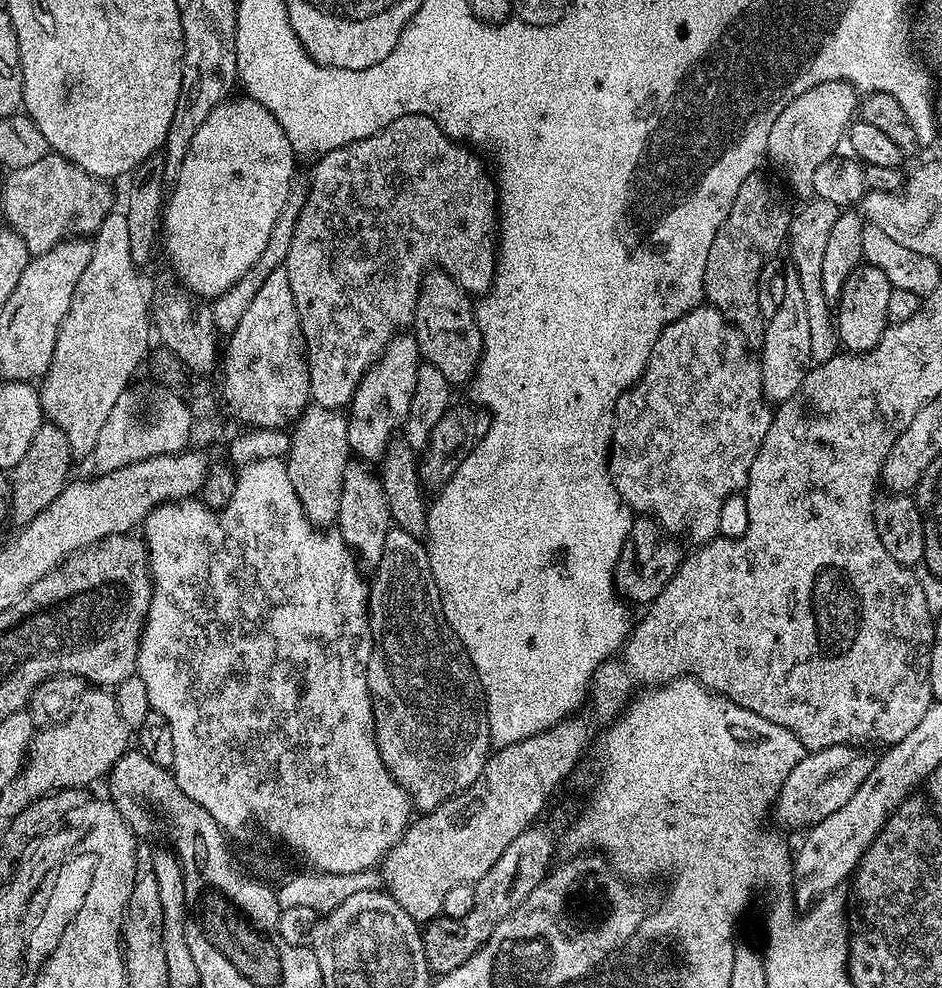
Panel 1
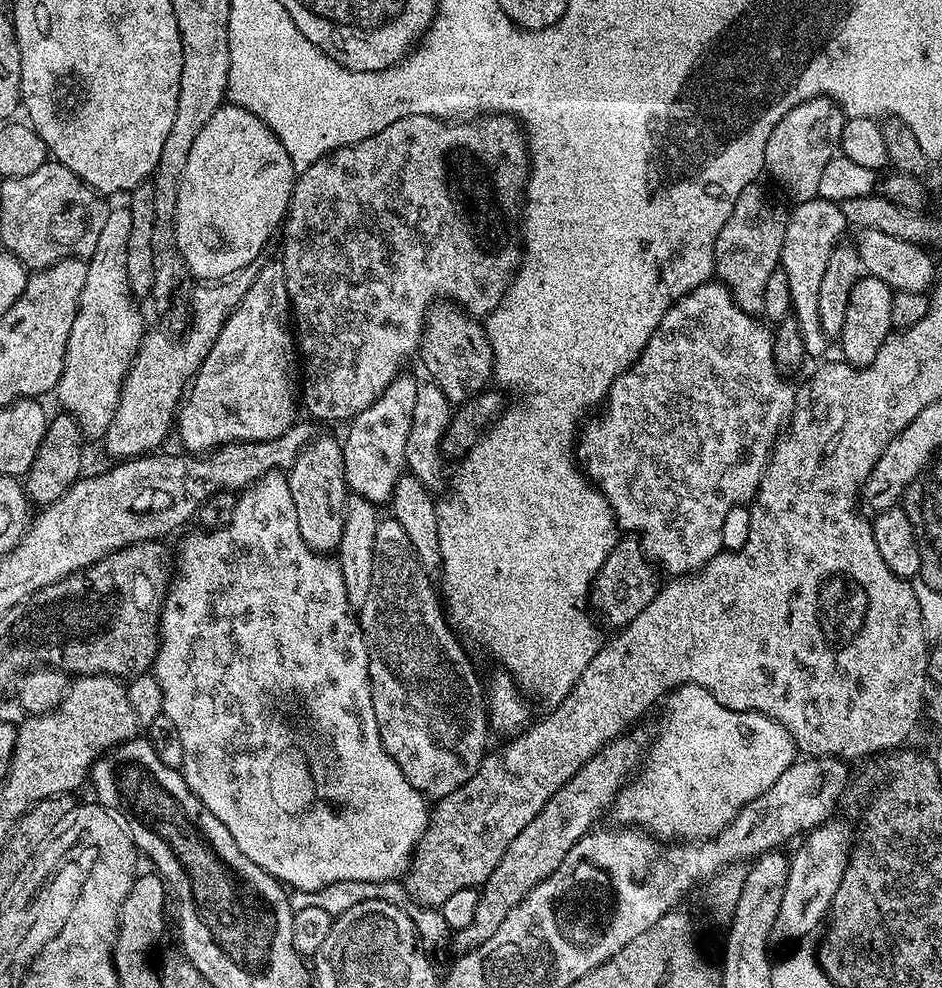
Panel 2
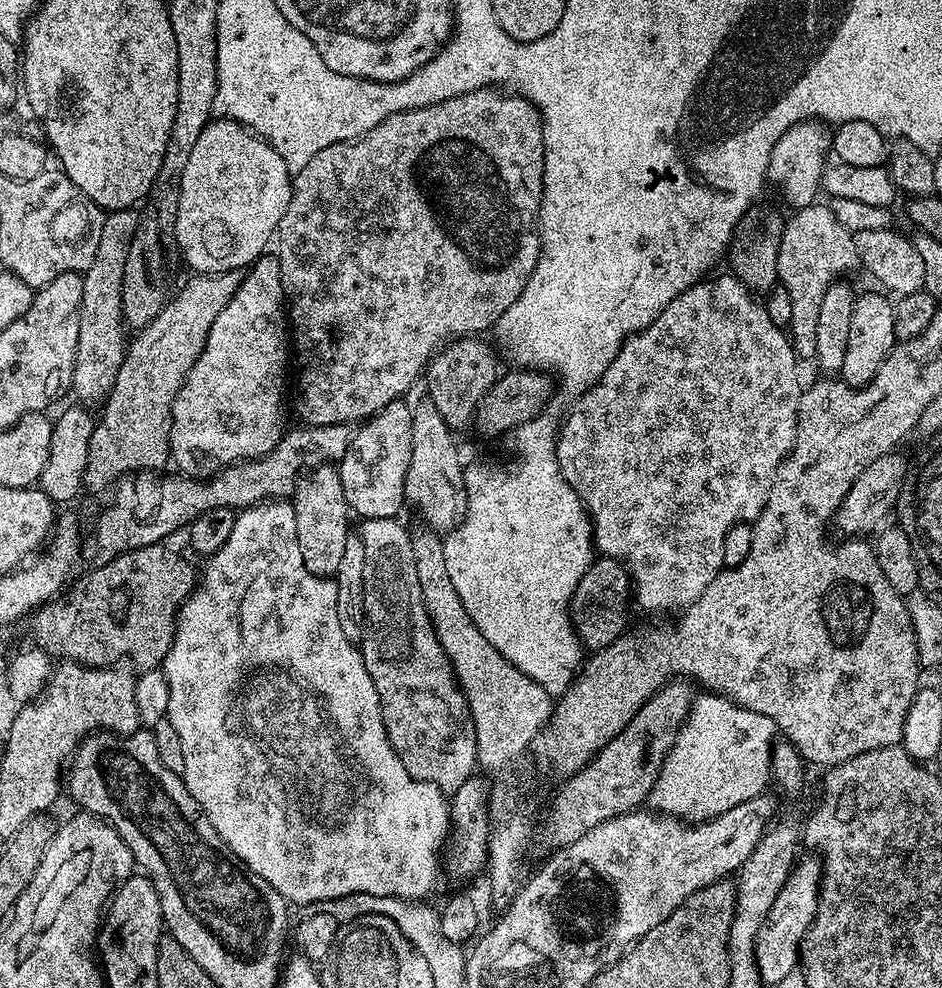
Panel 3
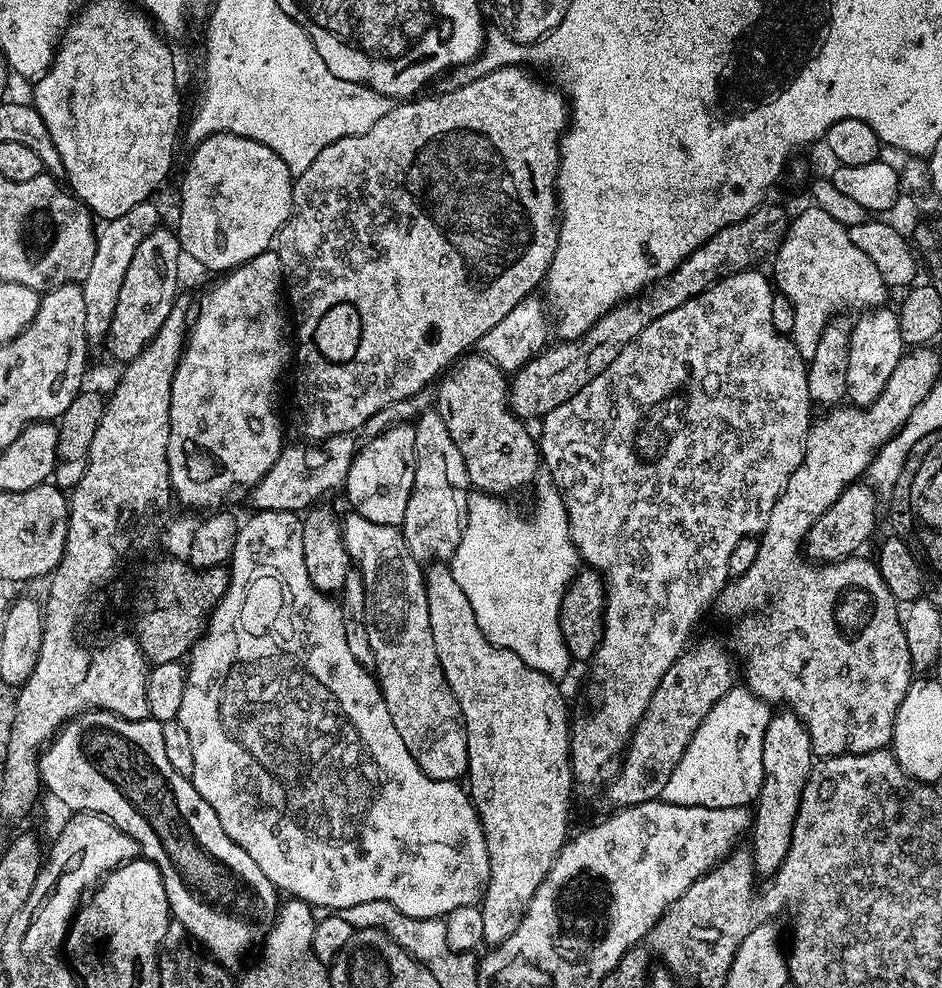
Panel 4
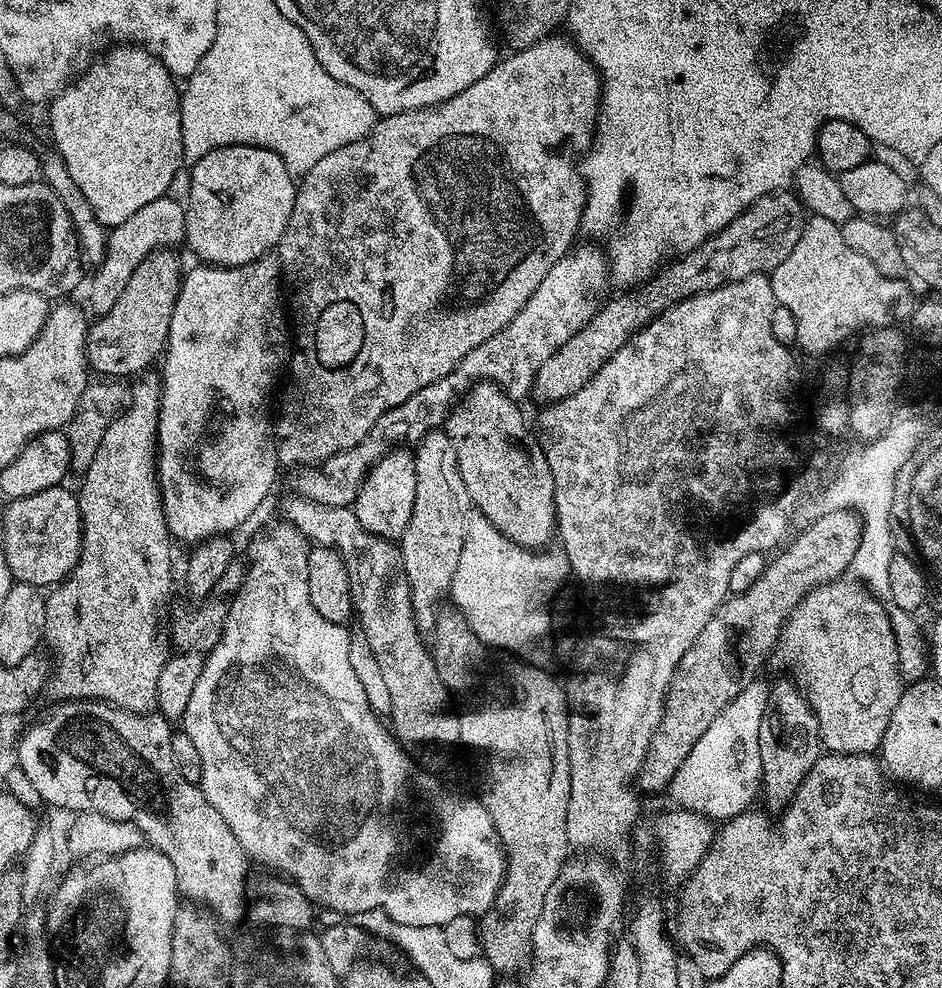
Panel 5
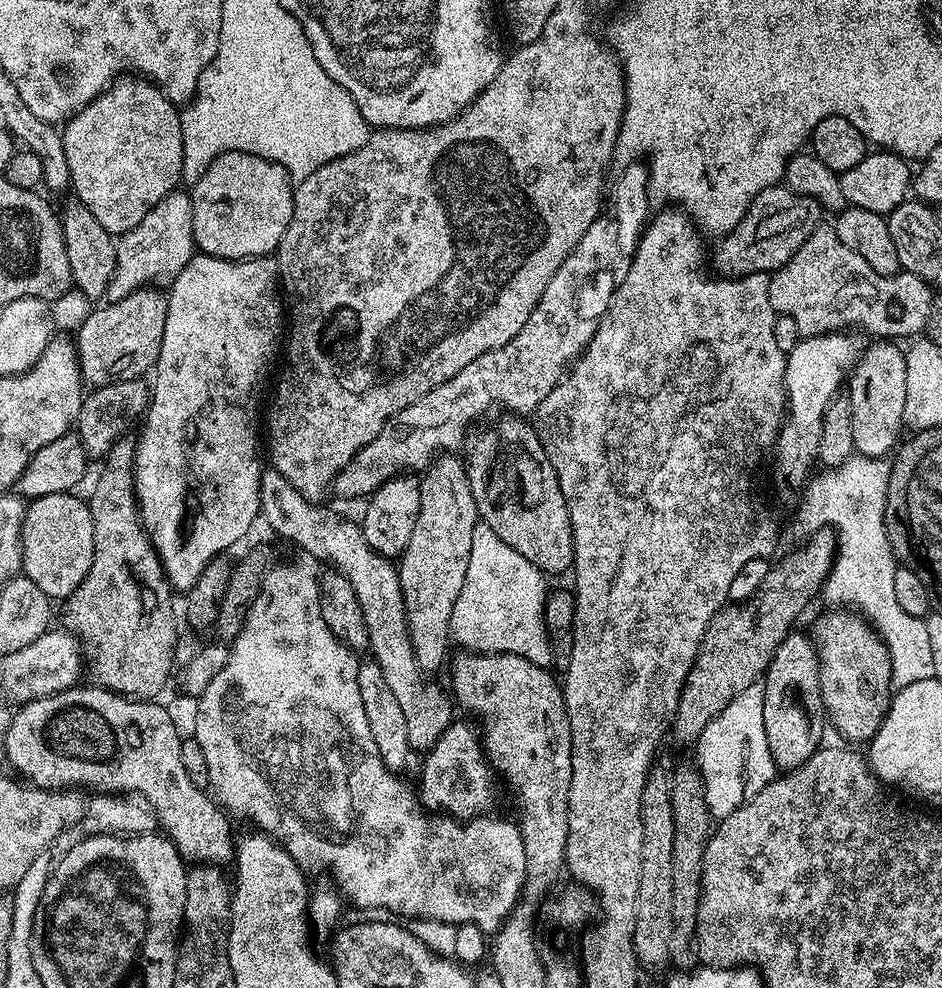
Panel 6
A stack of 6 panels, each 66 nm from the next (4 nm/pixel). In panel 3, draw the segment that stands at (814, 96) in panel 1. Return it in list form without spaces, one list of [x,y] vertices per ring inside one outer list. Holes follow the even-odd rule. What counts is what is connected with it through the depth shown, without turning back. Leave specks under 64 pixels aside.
[[[804,121],[791,127],[772,148],[767,181],[774,184],[791,209],[804,208],[817,201],[831,153],[831,133],[831,129],[821,121]]]

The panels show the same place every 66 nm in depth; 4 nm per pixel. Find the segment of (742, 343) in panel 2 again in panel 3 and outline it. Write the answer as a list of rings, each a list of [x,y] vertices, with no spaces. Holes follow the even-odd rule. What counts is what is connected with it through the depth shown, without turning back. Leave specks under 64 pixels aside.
[[[725,274],[720,276],[717,280],[711,278],[705,279],[703,282],[694,284],[692,287],[685,290],[681,296],[674,298],[674,302],[670,302],[664,309],[660,311],[660,316],[655,322],[644,329],[643,332],[637,332],[634,336],[629,336],[627,340],[620,347],[620,352],[614,358],[614,362],[610,364],[607,370],[600,376],[600,381],[594,387],[588,389],[575,401],[576,404],[568,412],[568,417],[562,420],[558,428],[558,435],[556,437],[556,457],[558,458],[558,466],[562,470],[562,474],[566,478],[566,482],[576,491],[576,497],[584,503],[585,508],[588,509],[588,515],[592,518],[592,534],[594,537],[594,544],[597,549],[600,548],[609,556],[609,561],[619,562],[628,569],[630,577],[630,588],[634,593],[634,600],[636,596],[636,604],[644,612],[673,612],[679,613],[681,610],[691,606],[694,601],[702,594],[702,590],[706,590],[706,586],[710,586],[710,582],[715,578],[724,568],[723,551],[725,549],[726,534],[736,524],[747,524],[755,522],[762,514],[762,510],[766,506],[766,498],[770,494],[770,486],[774,482],[776,472],[780,469],[780,464],[788,457],[789,452],[792,451],[794,442],[796,441],[796,431],[798,430],[798,406],[800,405],[800,394],[802,391],[802,383],[800,384],[800,372],[796,369],[798,357],[796,349],[793,348],[789,333],[783,328],[774,326],[774,322],[770,322],[770,314],[767,307],[763,303],[760,304],[757,297],[739,280],[736,276]]]

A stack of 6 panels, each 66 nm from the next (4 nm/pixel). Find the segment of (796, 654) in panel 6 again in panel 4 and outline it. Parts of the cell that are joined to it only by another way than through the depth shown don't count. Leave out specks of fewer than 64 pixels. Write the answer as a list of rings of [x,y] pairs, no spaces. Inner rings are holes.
[[[780,710],[780,712],[769,719],[764,731],[764,741],[762,742],[762,774],[764,781],[760,787],[760,795],[754,801],[754,819],[750,829],[750,851],[752,854],[752,866],[756,869],[757,877],[772,878],[776,871],[782,866],[786,854],[790,850],[792,841],[792,831],[794,830],[794,818],[798,814],[798,806],[802,798],[802,790],[810,778],[814,767],[814,753],[810,734],[806,726],[800,721],[799,716],[791,710]]]

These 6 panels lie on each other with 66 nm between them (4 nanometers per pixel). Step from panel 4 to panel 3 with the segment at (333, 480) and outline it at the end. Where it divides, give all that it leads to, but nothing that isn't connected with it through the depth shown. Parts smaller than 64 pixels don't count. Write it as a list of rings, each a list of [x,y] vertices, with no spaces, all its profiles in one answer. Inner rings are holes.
[[[341,425],[299,427],[293,432],[292,429],[285,431],[278,446],[274,446],[274,450],[264,456],[221,467],[214,476],[160,476],[164,474],[145,470],[121,479],[111,493],[112,501],[96,520],[96,540],[100,543],[101,550],[108,552],[107,554],[119,554],[167,541],[167,536],[174,535],[179,528],[180,531],[187,529],[192,520],[198,518],[198,514],[206,514],[206,510],[243,510],[253,504],[291,497],[305,473],[325,462],[339,461],[346,447],[345,429]]]

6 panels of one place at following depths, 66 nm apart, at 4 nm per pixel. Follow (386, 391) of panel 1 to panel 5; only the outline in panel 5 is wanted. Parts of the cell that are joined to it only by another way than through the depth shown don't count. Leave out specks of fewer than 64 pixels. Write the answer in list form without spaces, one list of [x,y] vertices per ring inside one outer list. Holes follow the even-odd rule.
[[[404,446],[393,448],[368,471],[368,476],[358,490],[354,505],[358,520],[370,534],[393,542],[399,541],[406,526],[410,526],[410,514],[414,514],[416,487],[418,478],[415,455]]]

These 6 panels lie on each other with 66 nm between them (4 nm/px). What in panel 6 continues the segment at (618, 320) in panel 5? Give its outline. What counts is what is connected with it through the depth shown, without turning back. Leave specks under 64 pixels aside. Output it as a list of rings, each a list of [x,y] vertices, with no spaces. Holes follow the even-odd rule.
[[[769,186],[766,190],[755,193],[752,205],[744,213],[742,222],[734,226],[734,230],[723,233],[716,253],[711,253],[710,264],[717,268],[719,275],[724,278],[739,278],[767,272],[777,272],[810,238],[815,228],[821,227],[822,209],[814,198],[800,196],[791,192],[787,186]]]

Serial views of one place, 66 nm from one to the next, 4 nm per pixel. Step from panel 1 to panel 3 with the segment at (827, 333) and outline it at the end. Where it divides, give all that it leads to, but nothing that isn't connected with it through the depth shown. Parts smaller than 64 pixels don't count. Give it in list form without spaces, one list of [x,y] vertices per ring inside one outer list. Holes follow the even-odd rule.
[[[815,202],[795,209],[787,217],[784,233],[778,250],[778,284],[790,294],[790,339],[797,357],[815,357],[814,329],[818,327],[818,309],[822,296],[834,281],[845,275],[848,264],[859,265],[860,259],[854,250],[852,233],[834,218],[827,203]]]

